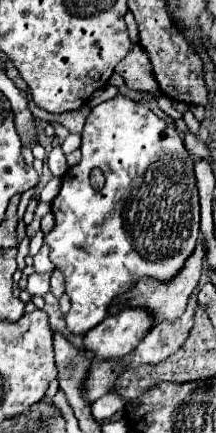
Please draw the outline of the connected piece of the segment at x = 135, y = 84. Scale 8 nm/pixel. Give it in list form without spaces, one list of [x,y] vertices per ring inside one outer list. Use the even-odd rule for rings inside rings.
[[[135,45],[127,57],[115,67],[117,73],[123,75],[125,79],[125,85],[133,91],[145,91],[149,95],[153,95],[155,99],[161,97],[161,91],[159,91],[159,85],[157,81],[153,79],[153,71],[151,71],[151,63],[145,55],[145,51]]]

